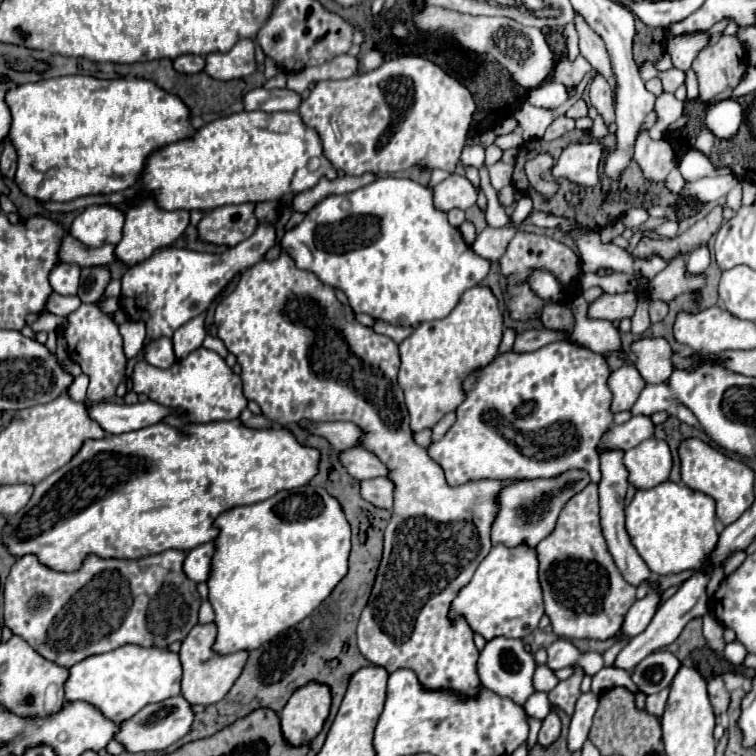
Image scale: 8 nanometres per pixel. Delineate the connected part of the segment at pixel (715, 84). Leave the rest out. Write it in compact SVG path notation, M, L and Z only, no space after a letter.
M724 35L716 45L704 47L692 61L700 97L712 99L740 81L740 71L748 67L746 47L730 35Z

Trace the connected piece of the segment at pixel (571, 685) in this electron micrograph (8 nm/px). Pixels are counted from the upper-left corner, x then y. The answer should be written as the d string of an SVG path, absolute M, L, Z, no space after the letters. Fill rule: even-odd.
M576 667L576 671L574 671L572 677L568 677L566 681L560 681L560 683L548 693L550 703L562 711L574 711L576 701L578 701L578 697L582 695L582 691L580 691L580 681L582 681L582 677L584 677L584 671L582 671L580 667Z

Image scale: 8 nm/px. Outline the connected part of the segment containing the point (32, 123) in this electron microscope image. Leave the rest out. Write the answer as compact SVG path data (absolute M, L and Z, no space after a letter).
M66 75L42 83L24 83L6 91L4 97L12 123L6 139L12 141L18 155L18 187L42 201L70 201L84 195L116 193L134 187L144 171L146 157L168 143L186 139L194 133L188 107L152 81L146 79L96 79L88 75Z

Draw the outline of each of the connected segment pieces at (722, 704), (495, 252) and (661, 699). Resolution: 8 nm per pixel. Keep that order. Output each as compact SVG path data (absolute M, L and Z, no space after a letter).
M720 675L708 679L708 695L710 695L710 701L712 701L714 713L716 715L724 715L726 709L728 709L728 703L730 703L730 693L724 687Z
M506 225L500 229L486 227L482 233L478 233L478 237L474 239L474 243L470 247L474 249L476 255L494 263L498 259L498 255L502 255L506 251L506 245L516 231L518 231L518 225Z
M670 685L664 687L662 691L654 693L654 695L646 695L646 711L650 715L654 715L656 719L660 719L662 713L664 713L664 707L666 707L666 701L668 701L668 691L670 691Z

